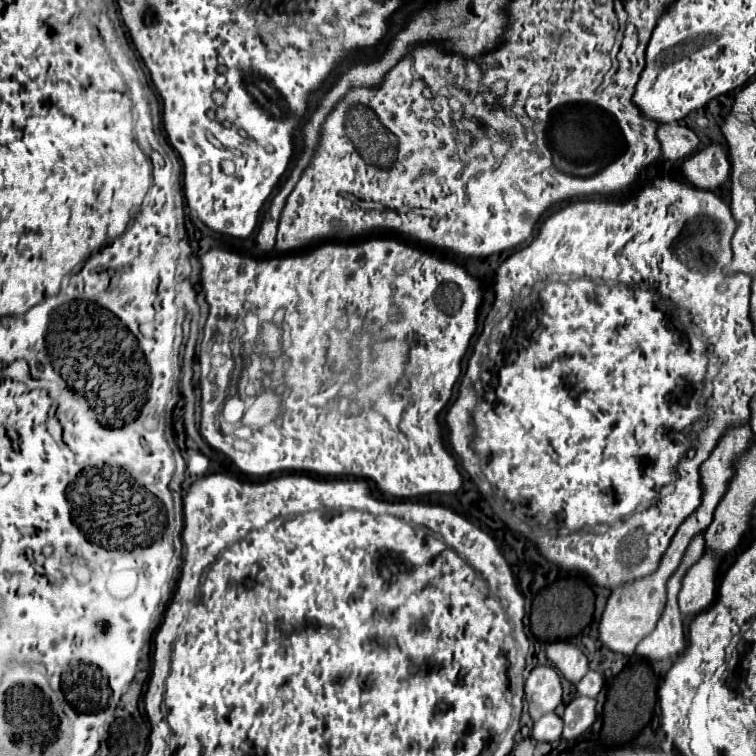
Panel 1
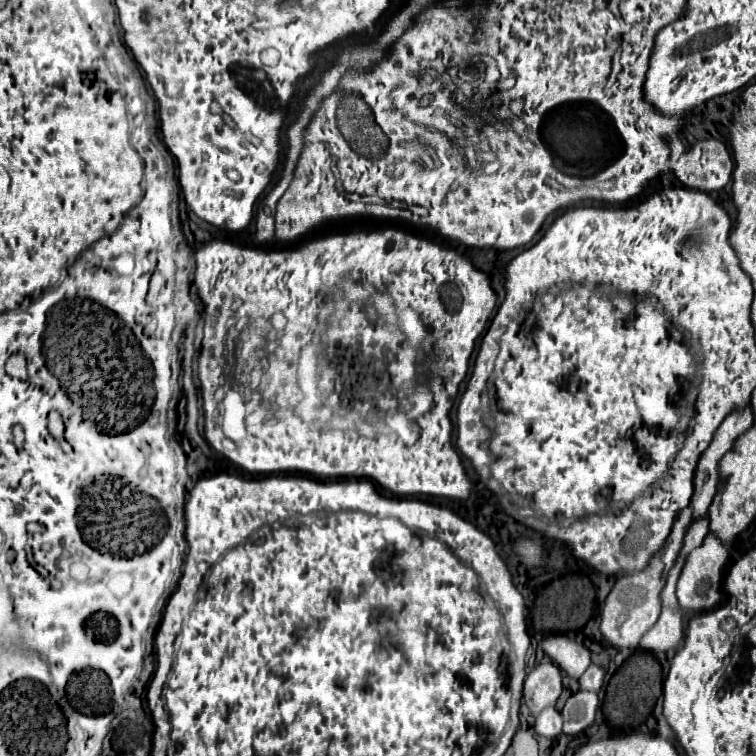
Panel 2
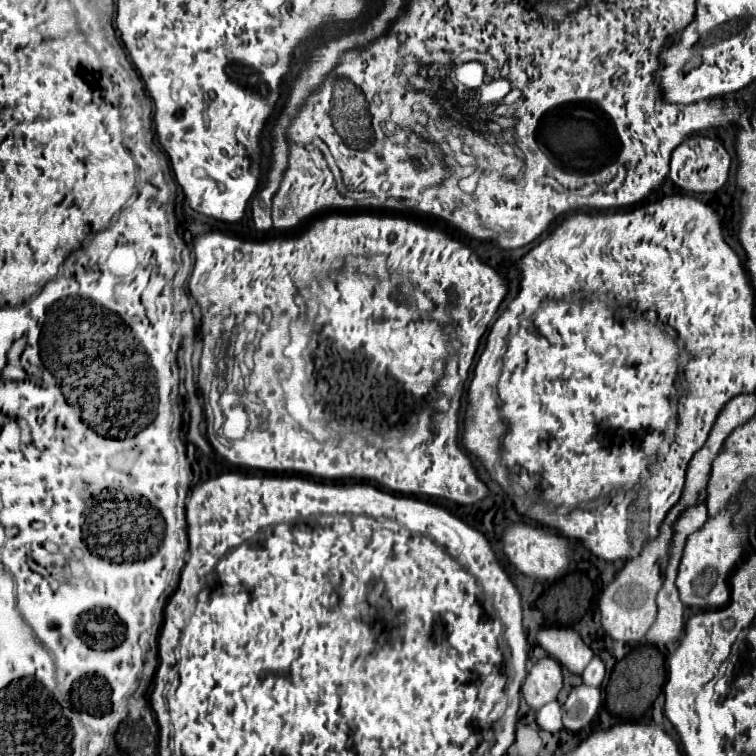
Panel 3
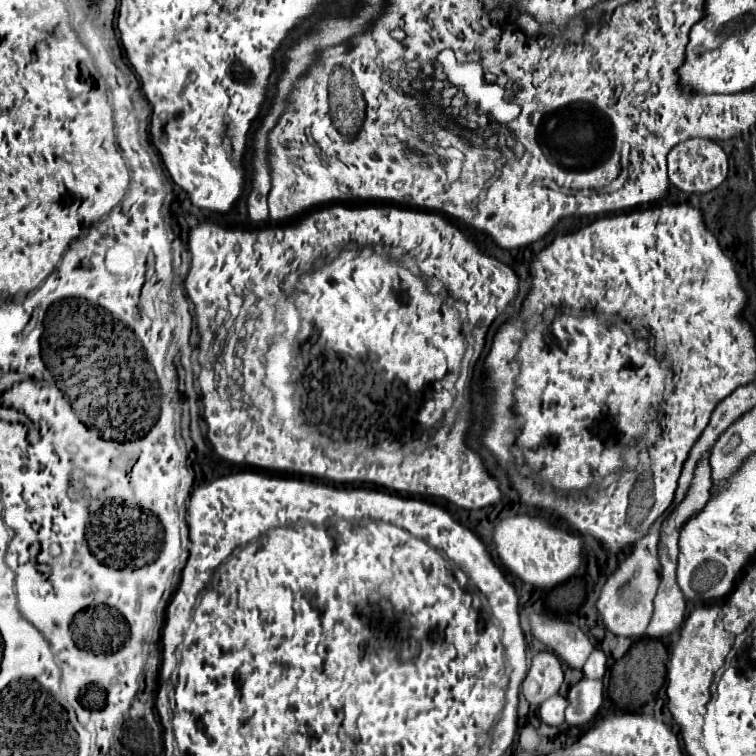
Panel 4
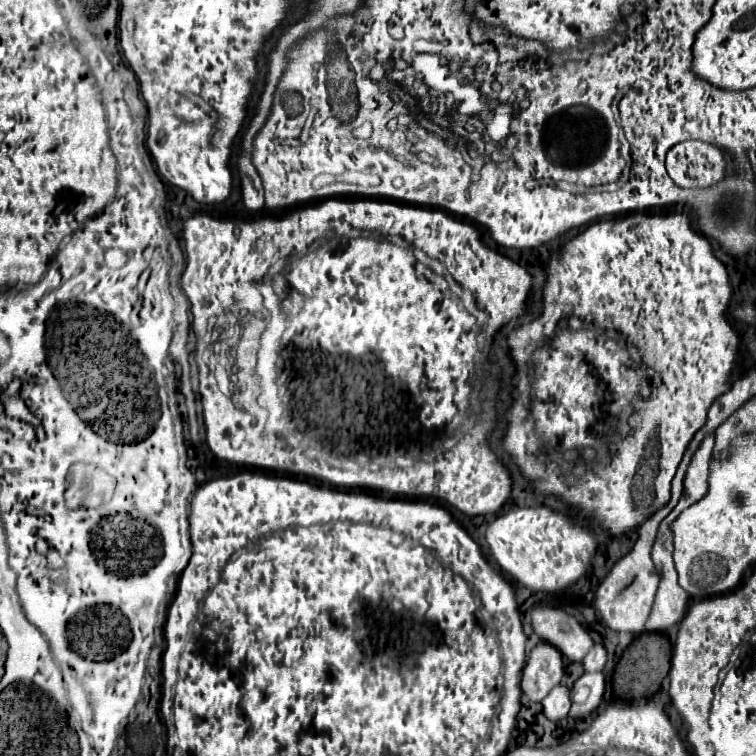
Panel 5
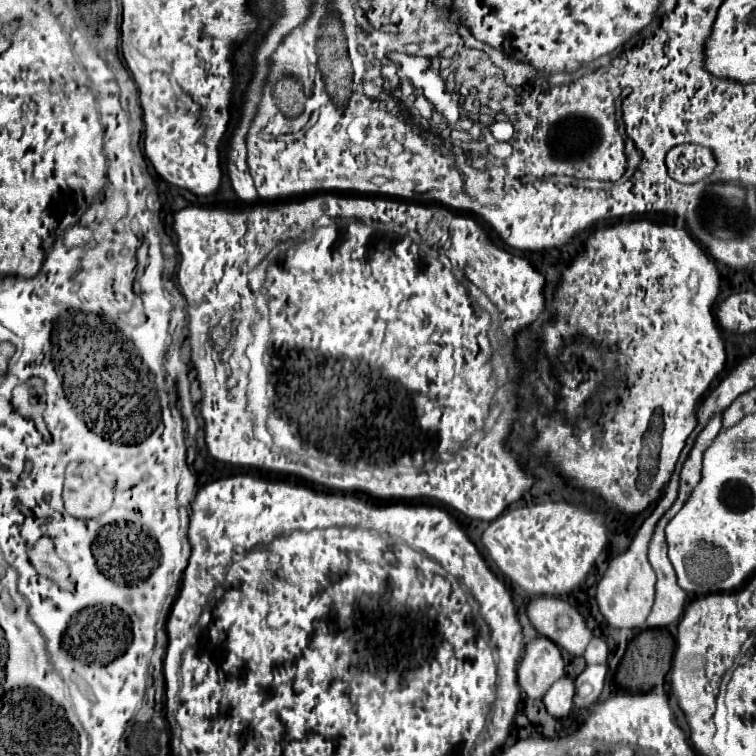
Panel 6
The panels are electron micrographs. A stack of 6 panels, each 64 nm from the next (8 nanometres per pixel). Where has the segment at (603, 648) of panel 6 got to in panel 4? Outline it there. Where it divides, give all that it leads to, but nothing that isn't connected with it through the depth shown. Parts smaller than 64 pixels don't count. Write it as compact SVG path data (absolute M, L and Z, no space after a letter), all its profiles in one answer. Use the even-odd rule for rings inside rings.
M594 650L590 654L590 658L586 660L582 672L588 678L602 678L604 676L604 670L606 670L606 656L604 656L602 650Z

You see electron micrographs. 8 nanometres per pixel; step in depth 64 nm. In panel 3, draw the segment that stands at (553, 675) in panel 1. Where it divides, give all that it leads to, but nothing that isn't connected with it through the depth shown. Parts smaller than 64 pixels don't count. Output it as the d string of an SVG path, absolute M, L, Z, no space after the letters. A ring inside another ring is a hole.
M546 656L540 658L528 672L522 684L522 696L534 710L538 710L546 702L556 700L560 688L562 688L560 664L554 658Z

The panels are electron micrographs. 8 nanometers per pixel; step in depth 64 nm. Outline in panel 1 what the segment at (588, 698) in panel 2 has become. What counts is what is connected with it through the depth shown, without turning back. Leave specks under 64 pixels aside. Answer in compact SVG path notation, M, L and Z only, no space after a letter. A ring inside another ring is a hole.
M576 696L574 700L568 702L566 710L564 710L564 732L562 736L566 740L574 740L578 738L584 730L588 730L592 726L592 722L596 720L596 700L594 698L586 698L586 696Z

